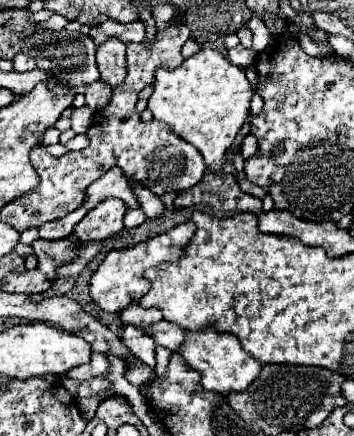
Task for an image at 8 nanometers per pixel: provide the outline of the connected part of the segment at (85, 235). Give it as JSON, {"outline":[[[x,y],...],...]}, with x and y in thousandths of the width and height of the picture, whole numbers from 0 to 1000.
{"outline":[[[302,454],[280,463],[240,500],[212,518],[206,537],[229,555],[285,555],[347,528],[347,491],[359,472],[336,454]]]}

